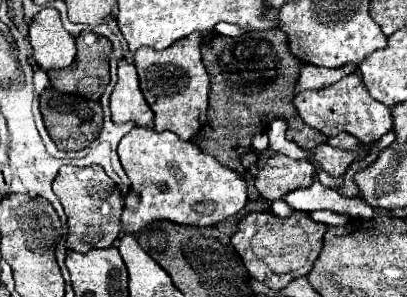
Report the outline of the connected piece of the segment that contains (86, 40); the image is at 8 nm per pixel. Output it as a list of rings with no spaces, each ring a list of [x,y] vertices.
[[[82,31],[78,37],[76,37],[76,47],[78,47],[78,53],[76,53],[76,59],[74,59],[74,67],[66,67],[62,71],[48,71],[48,77],[50,77],[50,83],[58,89],[58,91],[64,91],[64,93],[72,93],[72,95],[80,95],[80,97],[88,97],[88,99],[100,99],[100,95],[104,93],[104,87],[108,85],[110,81],[110,67],[108,67],[108,61],[110,61],[110,53],[112,53],[112,45],[106,37],[102,35],[96,35],[92,31]]]

